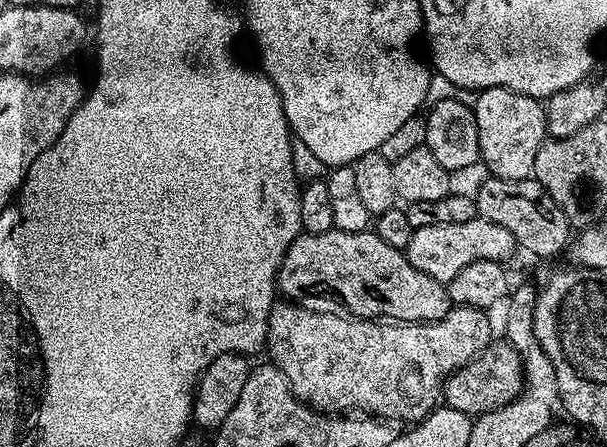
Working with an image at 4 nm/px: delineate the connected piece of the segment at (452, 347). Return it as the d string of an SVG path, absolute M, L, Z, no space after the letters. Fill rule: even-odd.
M289 300L275 301L270 310L268 332L264 336L264 346L270 349L269 361L278 367L278 371L285 376L292 393L311 410L319 411L327 416L342 416L347 412L365 412L370 416L377 416L387 420L403 418L406 424L417 424L439 405L444 394L446 379L456 373L462 366L466 366L478 353L492 341L490 334L490 314L484 310L477 310L471 306L454 306L446 317L438 322L395 322L393 320L375 320L372 318L356 318L342 314L329 314L326 310L309 310L309 305L295 304Z

